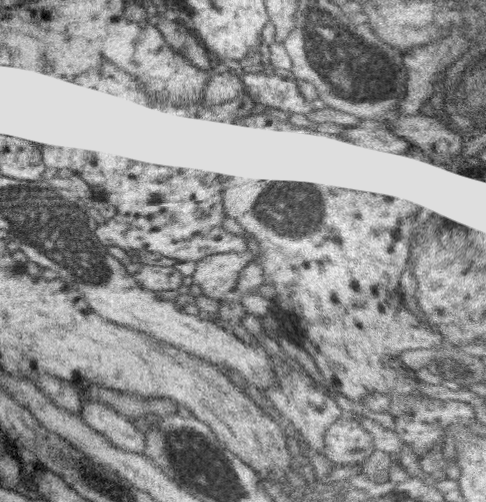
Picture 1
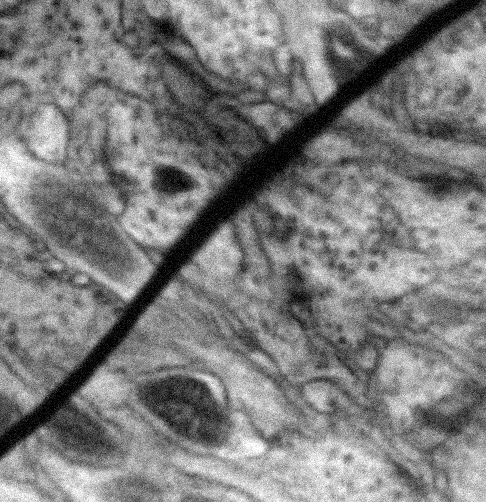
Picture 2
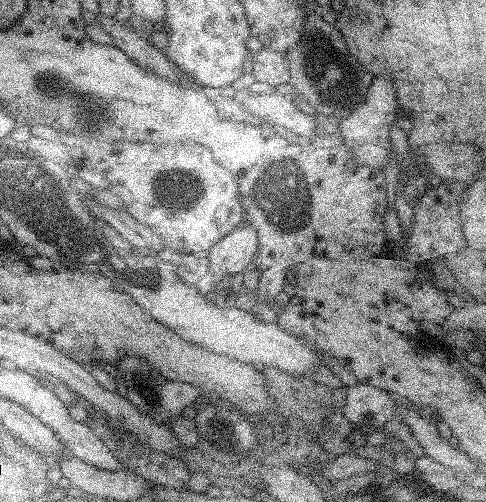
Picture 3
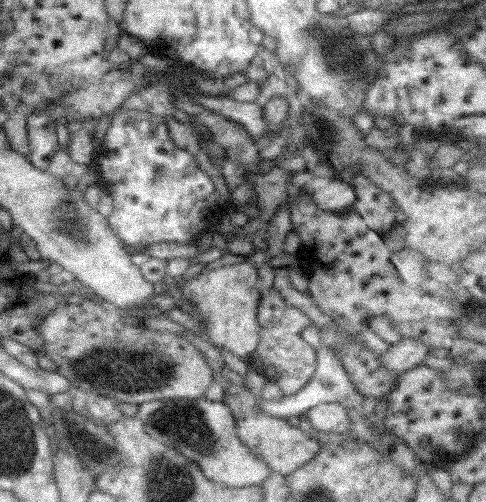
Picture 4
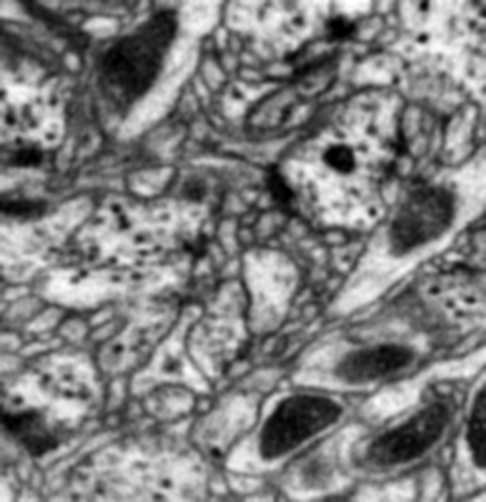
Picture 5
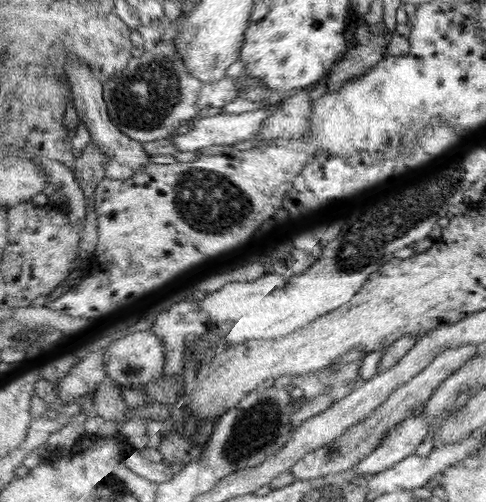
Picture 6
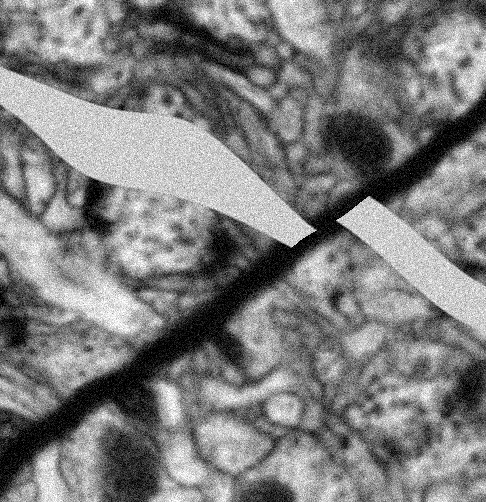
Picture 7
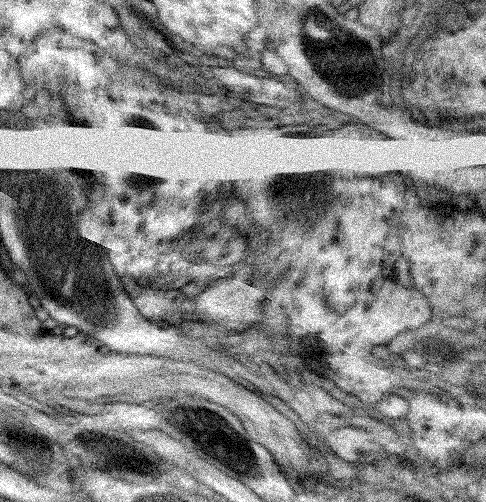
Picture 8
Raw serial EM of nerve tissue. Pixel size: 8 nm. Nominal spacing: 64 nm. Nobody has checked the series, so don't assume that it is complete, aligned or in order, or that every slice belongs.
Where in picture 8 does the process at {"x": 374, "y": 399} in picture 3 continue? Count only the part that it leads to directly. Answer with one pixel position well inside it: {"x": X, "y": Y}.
{"x": 355, "y": 445}

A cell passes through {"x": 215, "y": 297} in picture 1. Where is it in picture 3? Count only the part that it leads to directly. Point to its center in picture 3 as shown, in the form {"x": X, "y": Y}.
{"x": 234, "y": 254}

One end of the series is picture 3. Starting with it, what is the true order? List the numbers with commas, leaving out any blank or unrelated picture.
3, 6, 1, 8, 2, 5, 4, 7

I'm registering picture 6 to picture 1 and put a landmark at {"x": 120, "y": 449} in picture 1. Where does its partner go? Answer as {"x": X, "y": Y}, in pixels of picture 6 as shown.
{"x": 335, "y": 408}

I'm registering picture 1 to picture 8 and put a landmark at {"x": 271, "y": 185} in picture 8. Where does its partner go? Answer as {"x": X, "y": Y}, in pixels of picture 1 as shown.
{"x": 255, "y": 207}

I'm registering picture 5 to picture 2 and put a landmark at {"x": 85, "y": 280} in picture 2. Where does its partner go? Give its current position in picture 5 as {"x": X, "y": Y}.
{"x": 426, "y": 269}

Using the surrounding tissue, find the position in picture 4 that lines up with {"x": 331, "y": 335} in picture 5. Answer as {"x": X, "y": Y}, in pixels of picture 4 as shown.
{"x": 164, "y": 343}

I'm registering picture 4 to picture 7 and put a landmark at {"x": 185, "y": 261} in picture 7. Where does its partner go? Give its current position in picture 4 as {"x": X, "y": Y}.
{"x": 175, "y": 231}

